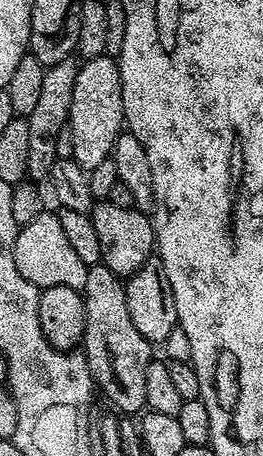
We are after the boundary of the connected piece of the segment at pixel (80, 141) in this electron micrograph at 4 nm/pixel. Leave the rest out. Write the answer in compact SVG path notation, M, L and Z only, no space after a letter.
M102 54L93 59L84 59L79 64L79 69L78 77L74 81L74 97L70 101L70 113L68 114L68 127L73 137L73 155L71 159L84 172L89 172L98 169L98 165L102 165L102 161L111 159L114 145L125 130L122 81L120 80L120 64L111 55Z

